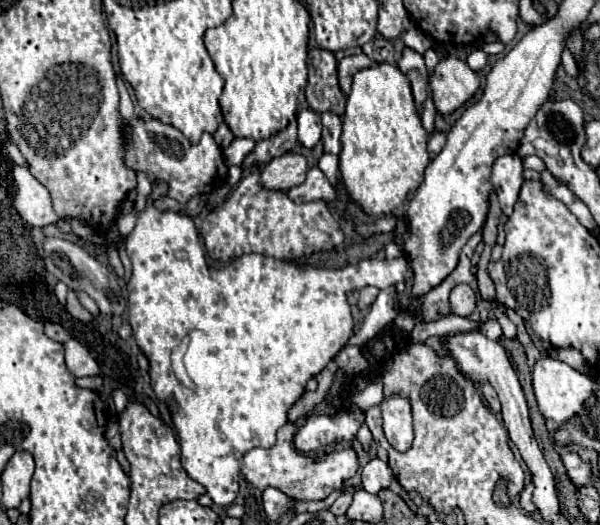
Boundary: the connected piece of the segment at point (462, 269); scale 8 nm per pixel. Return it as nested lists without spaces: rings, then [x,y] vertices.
[[[476,232],[476,234],[468,240],[468,244],[463,247],[456,270],[442,282],[442,288],[440,288],[440,290],[442,290],[442,296],[444,296],[448,290],[452,290],[456,284],[460,284],[460,282],[474,282],[474,280],[476,280],[476,276],[470,272],[470,268],[472,268],[470,258],[472,258],[472,252],[474,252],[474,248],[476,248],[476,244],[478,244],[480,240],[482,240],[482,232]]]

